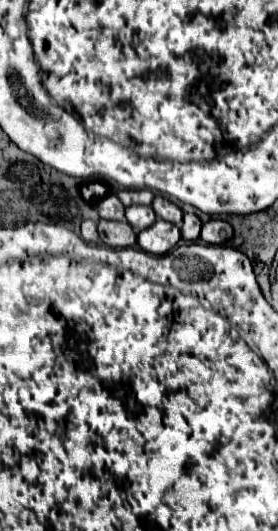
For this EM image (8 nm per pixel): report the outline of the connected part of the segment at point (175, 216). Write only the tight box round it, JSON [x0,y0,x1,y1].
[152,196,182,226]

